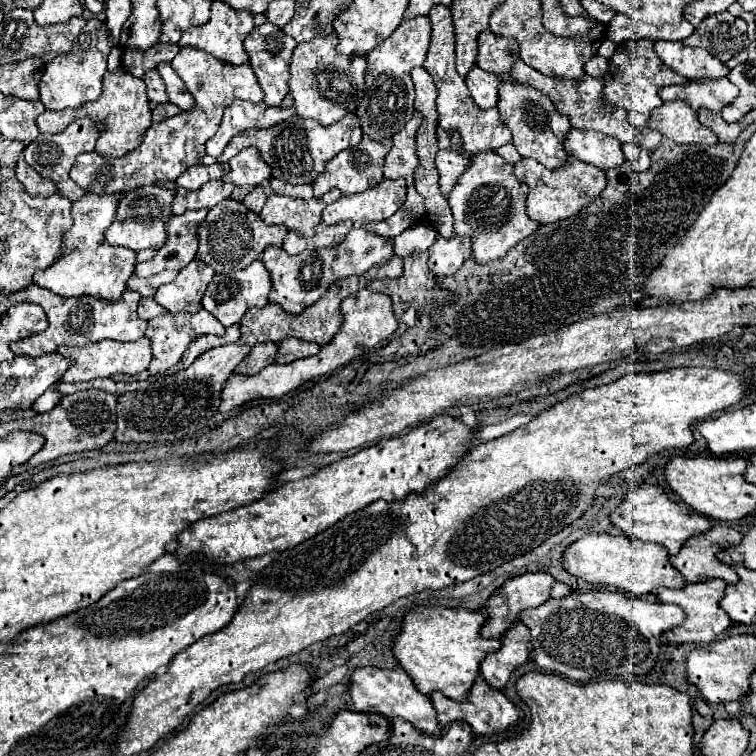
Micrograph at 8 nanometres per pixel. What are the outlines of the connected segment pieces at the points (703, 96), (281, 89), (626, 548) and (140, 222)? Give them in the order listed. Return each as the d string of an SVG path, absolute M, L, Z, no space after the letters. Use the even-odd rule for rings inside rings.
M705 79L705 81L689 81L687 85L669 85L659 91L663 101L683 99L691 109L699 111L707 107L711 111L721 111L725 105L733 103L737 97L737 87L727 79Z
M263 23L259 27L253 27L253 31L245 37L245 51L249 53L249 61L253 65L253 71L257 75L257 81L265 93L267 105L281 105L283 97L287 95L287 79L289 79L289 63L293 49L297 47L297 41L285 35L279 27L271 23Z
M609 533L585 535L563 551L563 567L567 573L581 577L589 583L609 585L633 595L655 593L659 587L679 589L685 585L683 575L669 563L665 547L659 547L657 543L627 539L627 535L609 535Z
M157 185L139 187L139 189L131 191L131 193L125 193L121 203L119 203L117 217L115 217L113 225L105 233L105 239L111 245L123 245L123 247L133 249L133 251L163 247L163 243L167 239L165 223L171 217L173 199L175 199L175 191L167 191L167 189L157 187Z

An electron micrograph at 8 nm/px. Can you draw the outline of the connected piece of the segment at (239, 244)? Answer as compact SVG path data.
M225 199L223 203L209 209L207 219L203 225L199 225L199 249L197 257L211 265L215 273L229 273L239 267L247 267L247 263L261 259L261 253L265 247L281 247L283 239L287 235L287 227L283 223L279 225L267 225L259 219L257 213L243 207L241 201Z

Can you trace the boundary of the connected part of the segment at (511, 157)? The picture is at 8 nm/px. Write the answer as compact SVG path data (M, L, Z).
M507 143L507 145L503 145L503 147L499 147L497 149L497 153L507 161L507 163L517 163L519 159L521 159L521 155L517 153L517 149L515 149L515 145L513 143Z

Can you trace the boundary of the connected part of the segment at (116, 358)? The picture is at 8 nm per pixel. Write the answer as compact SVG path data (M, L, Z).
M141 337L133 343L121 343L121 341L97 341L85 347L59 347L57 353L67 355L75 361L75 365L63 375L63 381L91 381L97 377L111 377L115 373L141 373L151 363L151 339Z

